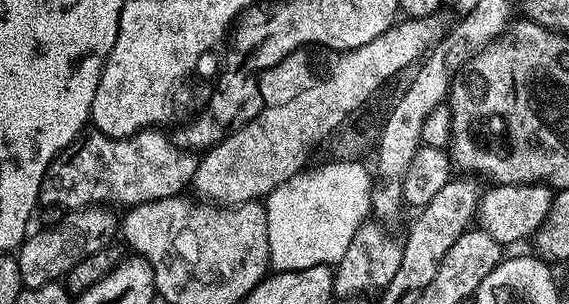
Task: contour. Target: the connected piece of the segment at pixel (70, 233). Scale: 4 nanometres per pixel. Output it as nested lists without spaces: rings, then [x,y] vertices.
[[[93,206],[69,211],[49,232],[33,231],[18,249],[16,261],[20,267],[20,282],[24,288],[37,288],[63,281],[82,258],[90,258],[97,250],[113,243],[112,235],[118,232],[118,216],[107,207]]]

